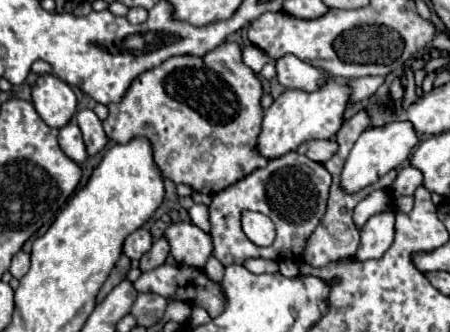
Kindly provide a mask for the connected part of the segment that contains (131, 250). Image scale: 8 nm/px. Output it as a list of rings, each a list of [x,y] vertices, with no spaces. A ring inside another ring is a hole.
[[[139,228],[127,236],[127,240],[123,244],[123,254],[129,256],[131,260],[139,260],[145,252],[149,252],[151,244],[153,244],[151,232],[147,228]]]

